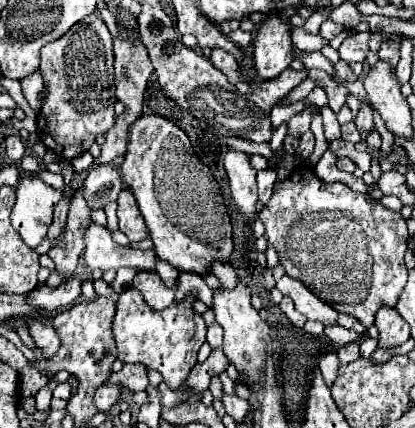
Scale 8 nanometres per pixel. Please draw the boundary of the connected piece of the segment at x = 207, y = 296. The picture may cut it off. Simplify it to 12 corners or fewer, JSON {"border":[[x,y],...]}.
{"border":[[179,273],[175,303],[183,297],[213,307],[213,291],[201,277]]}

